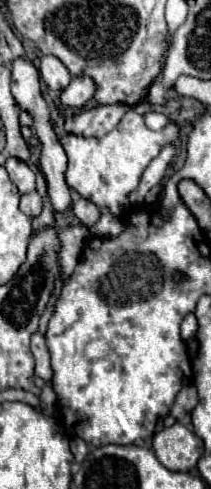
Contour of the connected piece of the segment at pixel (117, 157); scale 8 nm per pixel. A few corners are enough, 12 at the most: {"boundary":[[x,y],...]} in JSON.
{"boundary":[[126,110],[102,138],[66,134],[66,184],[122,216],[142,172],[176,140]]}

